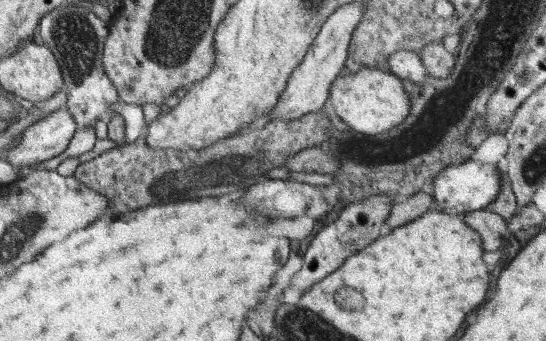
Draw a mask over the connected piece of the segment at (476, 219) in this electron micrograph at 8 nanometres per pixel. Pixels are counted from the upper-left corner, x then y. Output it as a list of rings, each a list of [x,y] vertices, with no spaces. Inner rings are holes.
[[[489,209],[475,210],[462,214],[467,225],[470,225],[481,237],[487,251],[497,251],[510,241],[512,232],[507,228],[509,219]]]

